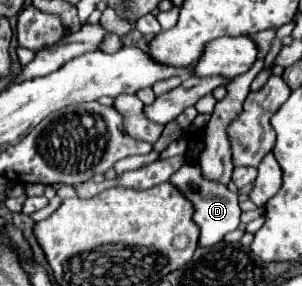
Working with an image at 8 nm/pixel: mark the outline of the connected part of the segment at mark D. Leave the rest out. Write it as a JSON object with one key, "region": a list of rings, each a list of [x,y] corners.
{"region":[[[187,161],[177,173],[173,173],[173,177],[169,181],[175,183],[181,189],[181,193],[185,193],[185,197],[189,197],[193,201],[193,205],[197,207],[197,213],[193,215],[193,221],[201,229],[201,237],[199,237],[199,245],[201,247],[211,247],[211,245],[219,243],[229,231],[235,231],[239,227],[241,209],[239,209],[237,195],[231,193],[225,185],[217,185],[213,181],[205,181],[201,177],[201,167],[197,163]]]}

